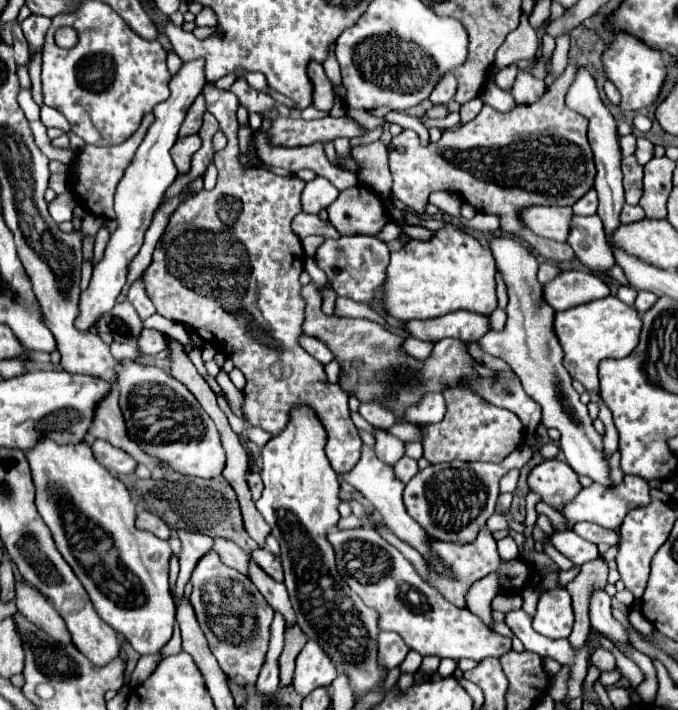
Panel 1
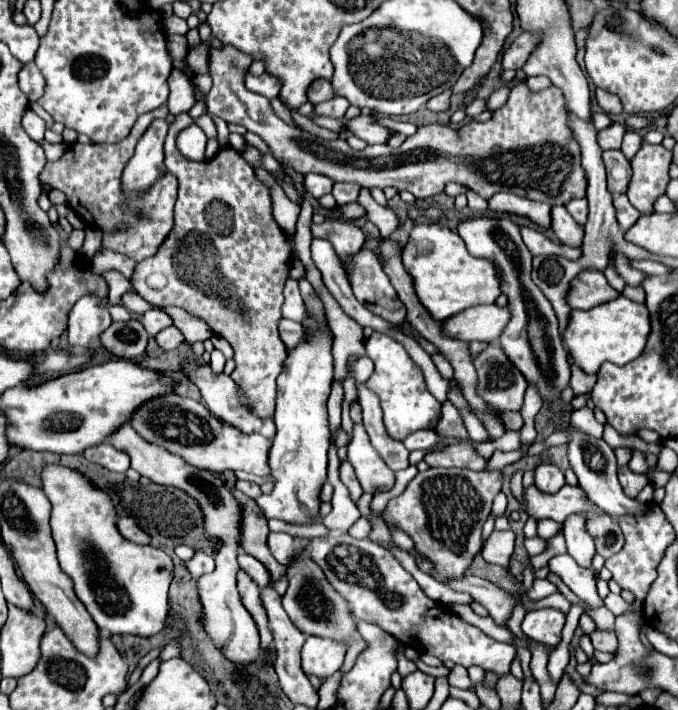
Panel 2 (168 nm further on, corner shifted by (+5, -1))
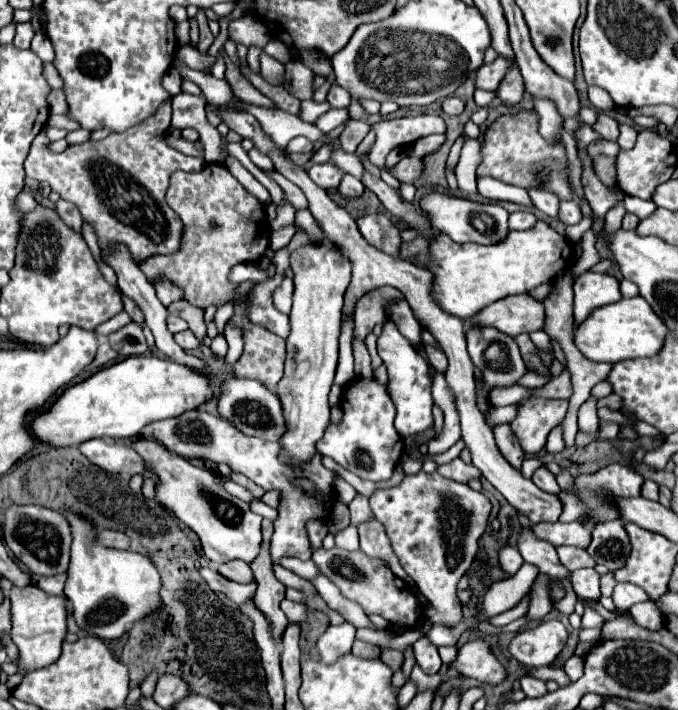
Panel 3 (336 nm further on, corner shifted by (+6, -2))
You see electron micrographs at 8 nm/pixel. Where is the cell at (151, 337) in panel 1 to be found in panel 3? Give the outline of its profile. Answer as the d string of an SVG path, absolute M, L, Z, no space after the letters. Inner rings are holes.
M184 330L184 332L174 334L174 340L176 340L178 346L182 346L184 350L194 350L194 348L200 346L200 342L196 340L196 336L194 336L190 330Z

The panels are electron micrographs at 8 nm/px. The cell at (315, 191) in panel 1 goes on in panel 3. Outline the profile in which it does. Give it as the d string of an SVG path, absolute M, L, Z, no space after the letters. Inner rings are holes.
M326 162L326 164L314 164L308 168L308 174L310 178L324 190L330 190L330 188L338 188L340 180L342 180L342 170L336 168L332 162Z

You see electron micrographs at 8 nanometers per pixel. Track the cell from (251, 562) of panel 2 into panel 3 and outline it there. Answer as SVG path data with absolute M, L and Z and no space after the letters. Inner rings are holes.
M230 560L226 564L216 566L216 570L222 576L226 576L230 580L236 580L236 582L250 582L250 580L254 580L254 574L252 574L250 564L246 564L244 560Z

